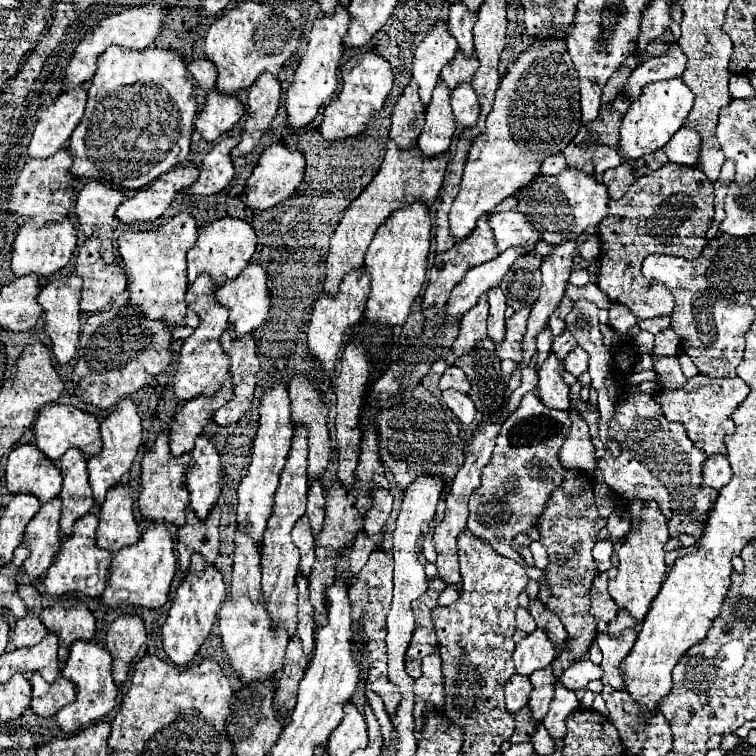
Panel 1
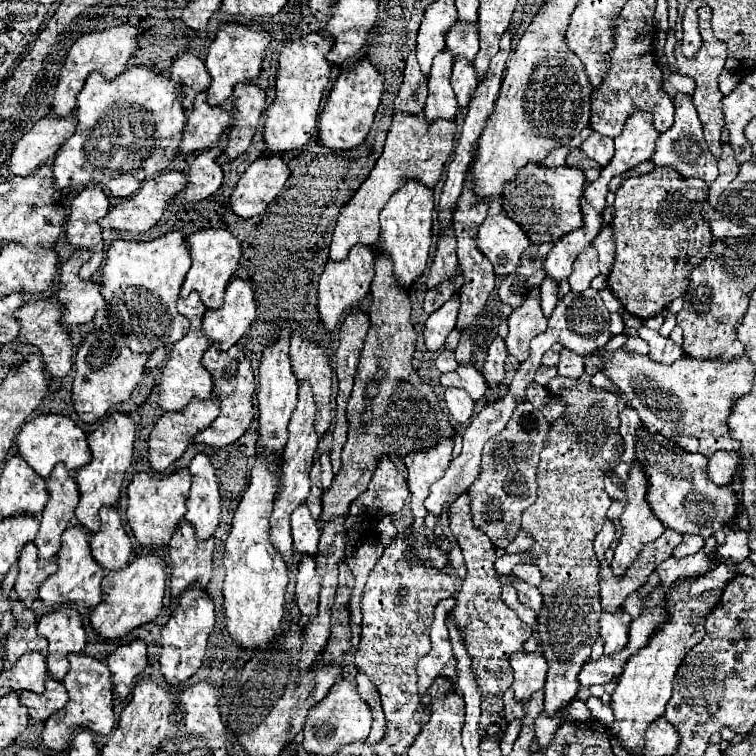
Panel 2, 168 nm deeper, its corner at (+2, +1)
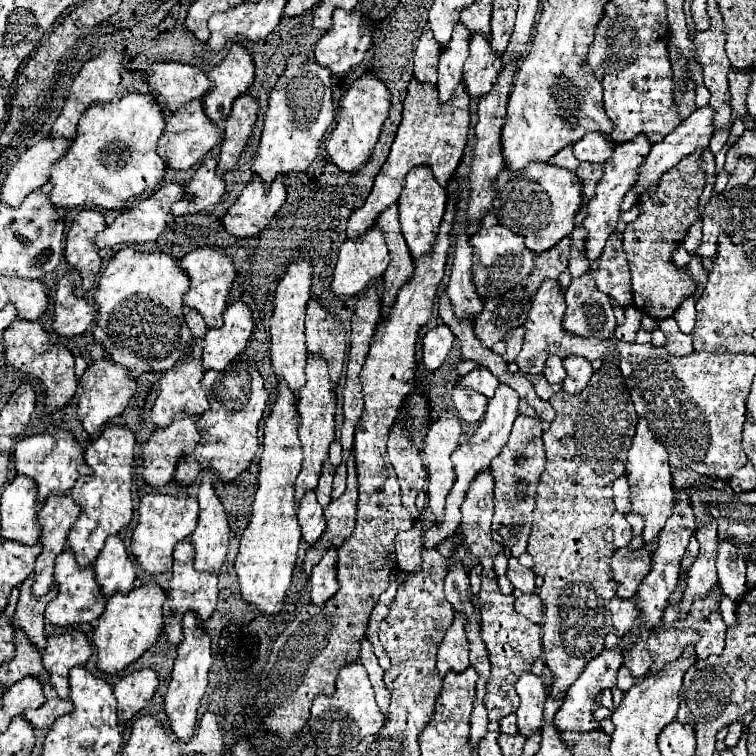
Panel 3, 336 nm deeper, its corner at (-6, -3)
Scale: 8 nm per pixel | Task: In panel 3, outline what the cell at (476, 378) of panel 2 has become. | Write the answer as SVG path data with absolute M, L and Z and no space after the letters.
M479 366L479 368L471 370L467 376L459 378L457 386L461 386L461 388L471 388L471 390L475 390L475 392L479 392L479 394L485 394L487 398L493 398L495 388L499 386L499 380L497 380L487 368L481 368L481 366Z

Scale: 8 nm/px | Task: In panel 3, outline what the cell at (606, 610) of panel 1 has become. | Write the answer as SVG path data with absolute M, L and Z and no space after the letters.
M621 548L617 550L609 564L613 570L613 580L617 582L617 596L627 600L637 594L637 588L641 586L641 580L649 574L651 568L651 558L649 558L647 548L637 548L637 550L627 550Z

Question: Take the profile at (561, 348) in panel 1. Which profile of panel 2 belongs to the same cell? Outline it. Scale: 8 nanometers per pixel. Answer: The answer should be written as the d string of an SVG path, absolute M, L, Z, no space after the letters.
M553 344L553 348L549 348L541 360L543 366L557 366L557 360L559 360L559 352L561 352L561 344Z

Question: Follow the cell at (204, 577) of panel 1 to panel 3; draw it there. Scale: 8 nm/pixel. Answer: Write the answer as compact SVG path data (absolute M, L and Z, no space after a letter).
M193 612L183 616L183 640L177 646L177 658L173 664L173 678L165 694L165 712L169 716L171 730L179 740L187 740L193 736L195 722L197 722L197 708L207 689L207 672L211 666L211 640L209 634L203 630L201 622Z

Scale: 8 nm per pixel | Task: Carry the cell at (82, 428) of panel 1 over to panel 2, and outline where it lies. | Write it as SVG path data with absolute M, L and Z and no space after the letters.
M43 414L37 416L35 420L27 422L21 432L17 434L17 452L19 456L41 476L47 478L51 474L51 470L55 468L55 464L63 462L67 470L77 470L85 464L91 462L91 452L87 446L87 434L67 416L59 416L59 414Z

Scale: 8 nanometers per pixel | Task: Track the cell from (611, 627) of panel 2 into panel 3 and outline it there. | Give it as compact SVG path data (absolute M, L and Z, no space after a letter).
M613 598L611 600L611 614L613 614L613 628L617 638L627 636L633 630L633 624L637 622L639 610L635 608L635 604L631 600L621 600L621 598Z

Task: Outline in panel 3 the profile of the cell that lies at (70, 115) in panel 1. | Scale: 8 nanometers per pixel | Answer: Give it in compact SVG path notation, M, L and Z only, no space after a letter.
M45 136L37 144L27 148L9 172L9 178L3 182L1 202L9 206L19 206L29 192L47 184L51 166L61 160L61 156L69 152L69 148L71 140L51 136Z

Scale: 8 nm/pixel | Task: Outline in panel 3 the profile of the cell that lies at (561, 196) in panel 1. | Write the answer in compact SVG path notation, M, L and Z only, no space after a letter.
M531 162L527 168L519 172L509 172L507 168L497 176L495 192L497 198L493 202L499 224L505 224L513 232L525 236L525 246L535 254L553 248L561 238L569 236L575 228L575 216L583 204L581 198L583 184L575 172L565 168Z

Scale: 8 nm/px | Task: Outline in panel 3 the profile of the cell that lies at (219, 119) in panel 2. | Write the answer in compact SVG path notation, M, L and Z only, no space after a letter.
M191 100L189 104L185 104L183 108L179 108L175 114L171 114L167 118L167 128L159 140L157 152L161 158L165 158L167 166L177 168L177 170L189 170L191 166L201 162L205 158L205 154L209 150L213 150L221 140L223 138L221 138L217 124L213 124L213 120L209 120L209 116L205 116L203 102Z

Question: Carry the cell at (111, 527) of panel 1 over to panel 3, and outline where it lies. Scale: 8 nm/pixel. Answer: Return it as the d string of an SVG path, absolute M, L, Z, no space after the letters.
M119 534L105 540L105 546L95 558L93 568L105 596L111 596L113 592L129 592L135 586L137 566L129 558L125 542Z

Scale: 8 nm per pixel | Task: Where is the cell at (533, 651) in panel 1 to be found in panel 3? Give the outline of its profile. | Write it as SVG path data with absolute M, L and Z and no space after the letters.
M523 672L521 678L517 680L515 688L517 688L517 694L521 698L521 704L517 710L519 734L529 736L531 730L541 730L547 688L545 688L541 676L537 676L533 672Z

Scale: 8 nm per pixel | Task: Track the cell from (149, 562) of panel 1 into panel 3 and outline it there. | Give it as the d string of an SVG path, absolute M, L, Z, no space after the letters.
M143 584L123 594L117 592L107 598L103 616L93 628L93 642L97 646L97 668L107 674L117 674L135 662L149 646L157 642L163 632L163 602L165 590L159 584Z

